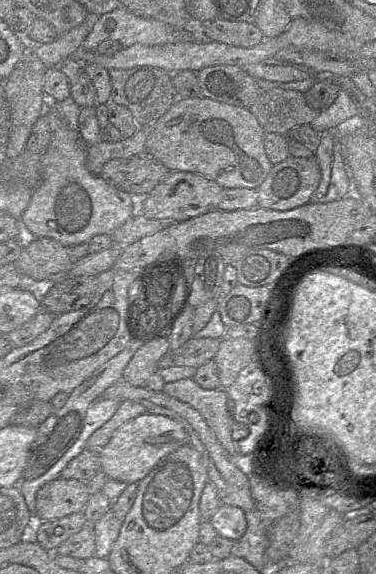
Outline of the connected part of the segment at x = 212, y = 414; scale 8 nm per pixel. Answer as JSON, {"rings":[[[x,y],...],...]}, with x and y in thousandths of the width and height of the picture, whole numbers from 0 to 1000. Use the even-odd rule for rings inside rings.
{"rings":[[[513,659],[439,667],[434,683],[524,713],[569,751],[580,768],[620,796],[630,798],[617,760],[620,726],[601,678],[540,678]]]}

